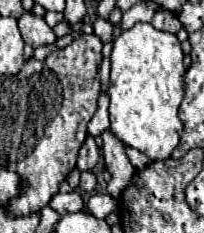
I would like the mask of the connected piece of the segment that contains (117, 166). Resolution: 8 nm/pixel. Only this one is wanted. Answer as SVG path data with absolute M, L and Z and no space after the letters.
M105 131L101 137L103 137L105 167L111 173L111 181L107 183L107 191L109 191L109 195L121 195L131 185L131 179L135 175L135 167L129 163L123 143L119 143L111 135L111 131Z

